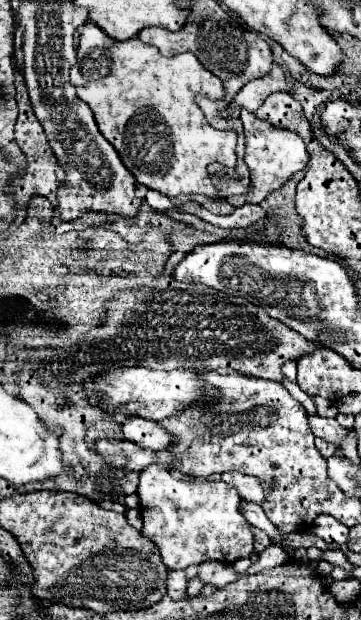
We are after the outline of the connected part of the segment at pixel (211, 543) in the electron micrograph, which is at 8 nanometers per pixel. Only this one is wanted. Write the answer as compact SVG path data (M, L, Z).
M150 464L139 474L138 498L144 522L142 534L158 546L170 570L184 570L190 564L202 564L206 560L232 564L256 552L256 536L240 510L242 498L224 480L186 482L174 478L168 468Z

